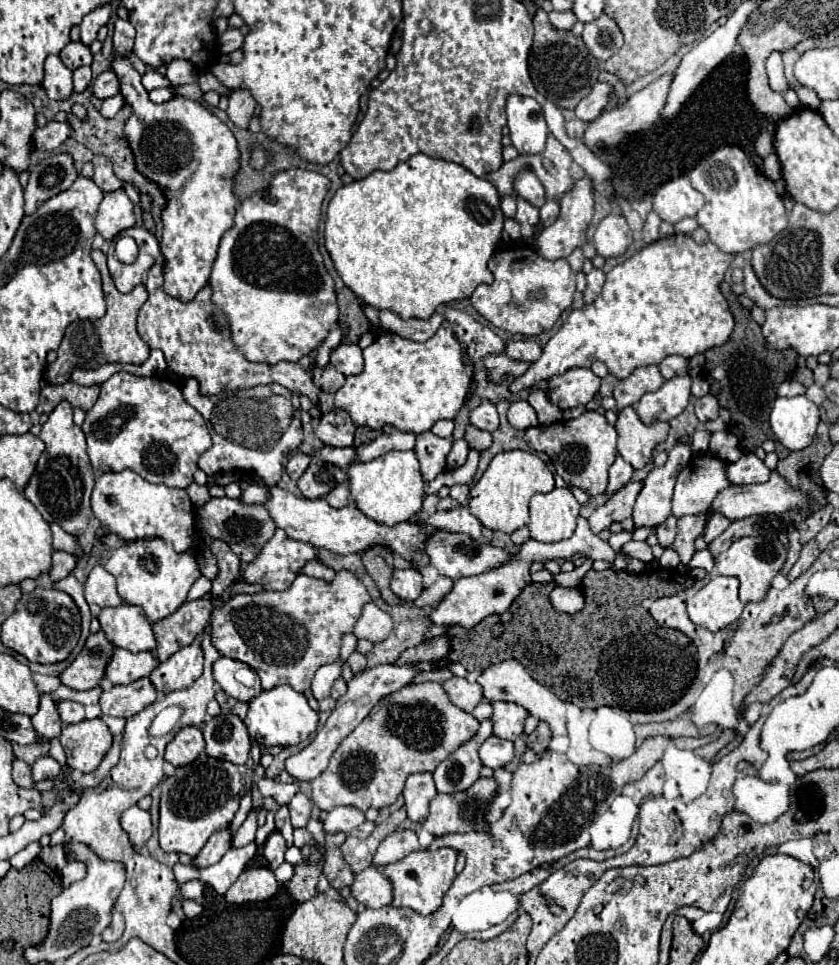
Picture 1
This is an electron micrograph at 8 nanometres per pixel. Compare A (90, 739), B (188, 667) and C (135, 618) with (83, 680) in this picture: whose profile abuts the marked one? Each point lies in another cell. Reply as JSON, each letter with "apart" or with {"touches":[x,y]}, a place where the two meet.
{"A":"apart","B":"apart","C":{"touches":[107,638]}}

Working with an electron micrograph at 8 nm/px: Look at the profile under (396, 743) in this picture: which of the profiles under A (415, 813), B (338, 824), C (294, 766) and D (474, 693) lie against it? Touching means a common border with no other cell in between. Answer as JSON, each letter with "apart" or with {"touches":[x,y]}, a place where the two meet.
{"A":{"touches":[410,775]},"B":{"touches":[347,805]},"C":{"touches":[356,727]},"D":{"touches":[452,701]}}

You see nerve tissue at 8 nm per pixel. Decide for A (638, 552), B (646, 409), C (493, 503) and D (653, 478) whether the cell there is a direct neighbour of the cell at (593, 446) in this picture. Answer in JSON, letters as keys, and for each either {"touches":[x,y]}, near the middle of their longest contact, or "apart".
{"A":"apart","B":"apart","C":{"touches":[536,452]},"D":"apart"}

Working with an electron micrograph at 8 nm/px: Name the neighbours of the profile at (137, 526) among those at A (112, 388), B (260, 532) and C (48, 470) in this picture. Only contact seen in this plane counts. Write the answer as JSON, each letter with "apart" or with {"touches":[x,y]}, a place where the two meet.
{"A":{"touches":[142,477]},"B":{"touches":[195,521]},"C":{"touches":[91,494]}}

